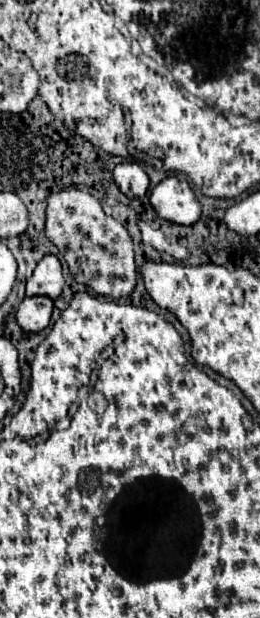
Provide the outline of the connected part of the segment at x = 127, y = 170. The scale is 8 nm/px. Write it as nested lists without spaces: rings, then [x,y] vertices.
[[[120,163],[114,169],[114,181],[126,197],[144,197],[150,185],[148,175],[138,163]]]

